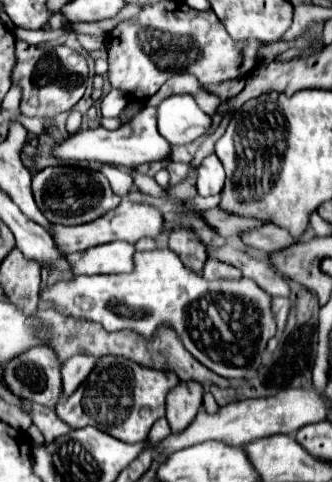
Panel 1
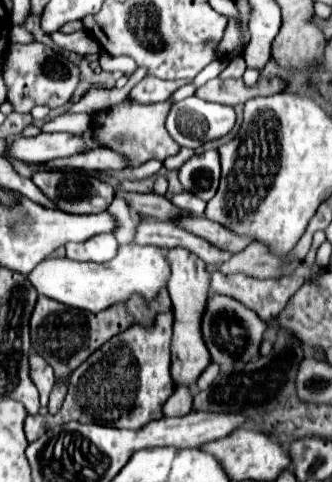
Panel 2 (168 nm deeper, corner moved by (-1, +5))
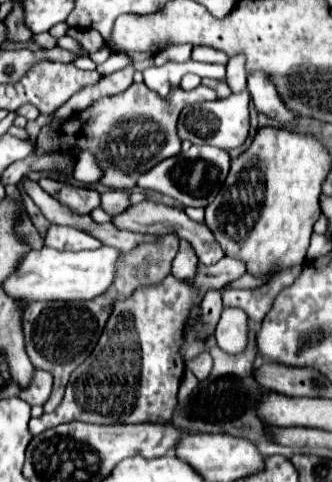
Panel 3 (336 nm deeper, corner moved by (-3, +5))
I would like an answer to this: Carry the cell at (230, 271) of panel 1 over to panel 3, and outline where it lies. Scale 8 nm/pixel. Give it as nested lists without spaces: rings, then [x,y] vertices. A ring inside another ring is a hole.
[[[298,265],[294,269],[284,269],[258,289],[226,289],[222,293],[222,303],[224,303],[224,307],[240,307],[248,315],[250,321],[260,323],[264,319],[264,315],[270,311],[280,289],[284,289],[286,285],[292,285],[294,279],[298,277],[300,269],[302,269],[302,265]]]

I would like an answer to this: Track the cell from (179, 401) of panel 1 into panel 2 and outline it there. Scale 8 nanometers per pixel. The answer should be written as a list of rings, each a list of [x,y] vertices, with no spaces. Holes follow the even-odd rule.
[[[174,247],[166,251],[170,255],[170,267],[172,277],[168,281],[168,293],[172,299],[172,311],[174,311],[174,337],[172,337],[172,379],[174,385],[186,385],[198,381],[198,377],[204,373],[204,369],[210,365],[210,353],[206,351],[206,345],[202,343],[200,331],[198,331],[198,319],[202,317],[202,307],[206,305],[206,295],[210,287],[210,275],[206,271],[206,263],[190,253],[184,247]]]

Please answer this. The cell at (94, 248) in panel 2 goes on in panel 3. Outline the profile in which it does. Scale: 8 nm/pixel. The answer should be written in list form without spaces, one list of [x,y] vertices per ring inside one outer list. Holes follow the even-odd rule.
[[[50,223],[48,231],[46,231],[44,245],[58,249],[58,251],[82,251],[82,249],[102,247],[102,243],[98,239],[94,239],[92,235],[78,231],[74,227],[60,227],[54,223]]]

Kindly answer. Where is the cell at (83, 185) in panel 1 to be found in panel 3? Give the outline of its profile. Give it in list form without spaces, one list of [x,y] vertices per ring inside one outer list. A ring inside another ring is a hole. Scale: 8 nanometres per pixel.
[[[40,179],[38,183],[50,197],[70,207],[74,213],[90,213],[92,209],[100,205],[100,193],[96,193],[94,189],[74,187],[68,183],[54,181],[54,179]]]

